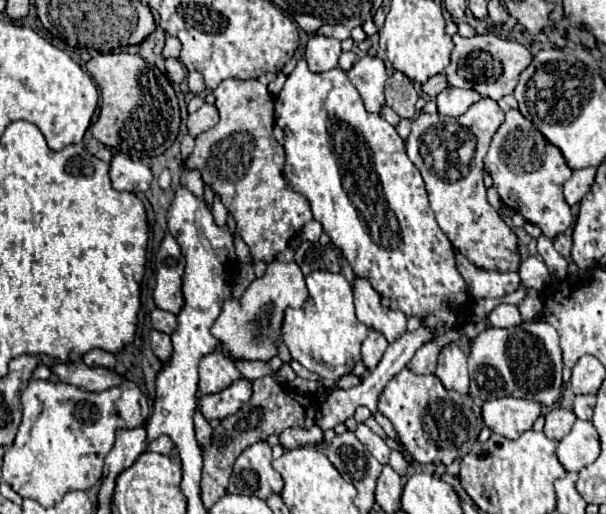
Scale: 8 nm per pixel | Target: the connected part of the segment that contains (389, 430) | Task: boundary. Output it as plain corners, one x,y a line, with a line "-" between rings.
379,412
375,413
377,415
373,415
375,420
378,422
380,426
385,430
388,437
391,437
393,440
395,440
403,450
405,450
404,446
397,440
397,433
395,432
393,425
387,418
385,418
383,415
381,415

